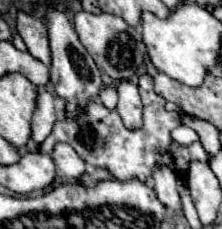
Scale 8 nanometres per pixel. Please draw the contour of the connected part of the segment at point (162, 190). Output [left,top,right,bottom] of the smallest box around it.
[153,166,181,210]

